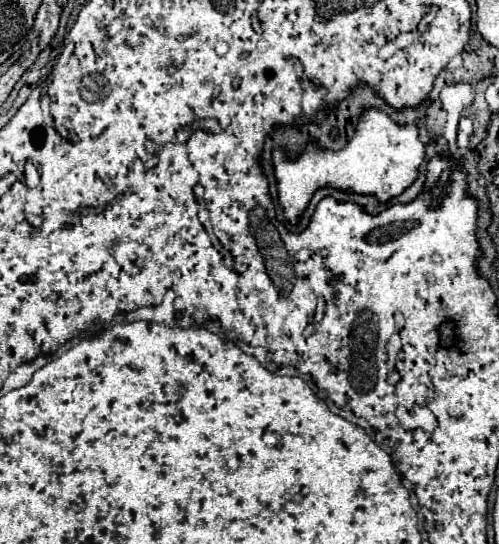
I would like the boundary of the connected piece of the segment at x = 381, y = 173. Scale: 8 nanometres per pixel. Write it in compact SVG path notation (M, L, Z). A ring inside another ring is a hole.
M364 110L356 124L356 134L344 150L320 150L316 142L310 142L296 160L290 160L284 150L272 152L278 202L290 224L300 222L314 192L326 186L348 194L372 194L378 204L386 204L414 184L424 156L426 144L420 140L418 126L392 122L382 110Z

